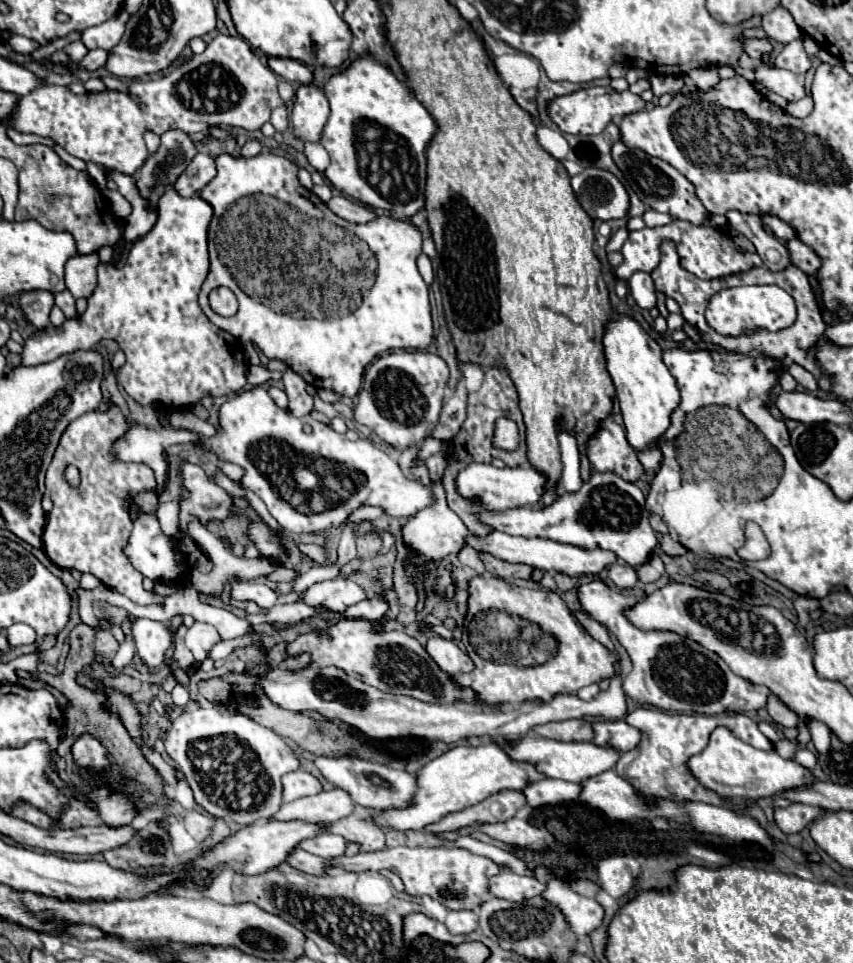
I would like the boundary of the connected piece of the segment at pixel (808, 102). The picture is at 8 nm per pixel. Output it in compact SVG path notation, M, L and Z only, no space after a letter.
M805 96L805 98L801 98L801 100L789 102L785 110L787 110L791 116L795 116L795 118L805 118L805 116L809 116L811 110L813 110L813 100L811 100L811 96Z

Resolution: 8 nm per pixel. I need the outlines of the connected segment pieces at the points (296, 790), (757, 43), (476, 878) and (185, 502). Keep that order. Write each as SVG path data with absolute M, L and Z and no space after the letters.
M295 770L283 776L283 802L291 802L303 796L313 796L321 792L321 782L309 772Z
M743 38L743 48L753 60L761 60L765 54L773 52L773 46L767 38L761 38L761 40L745 40Z
M395 846L379 852L359 852L355 856L339 856L329 862L329 866L339 866L349 872L365 870L391 870L403 884L405 892L411 896L427 894L435 900L441 900L451 910L479 910L481 902L489 898L489 878L499 874L499 866L483 856L477 856L461 848L407 848Z
M185 464L181 470L181 478L189 492L189 496L181 500L181 532L187 530L187 522L193 518L199 518L201 524L227 518L233 508L229 494L213 480L209 480L199 466Z

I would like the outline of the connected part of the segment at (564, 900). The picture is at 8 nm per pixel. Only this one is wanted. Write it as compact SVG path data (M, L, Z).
M551 878L547 882L547 888L541 892L541 898L563 912L569 928L577 936L589 934L603 922L603 908L593 898L585 898L569 890L569 886L563 880Z

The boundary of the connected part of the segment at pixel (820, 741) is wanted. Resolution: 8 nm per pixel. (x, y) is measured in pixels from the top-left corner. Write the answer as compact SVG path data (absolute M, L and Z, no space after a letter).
M811 720L811 740L813 740L813 746L819 754L825 754L831 746L831 736L833 732L819 720Z

